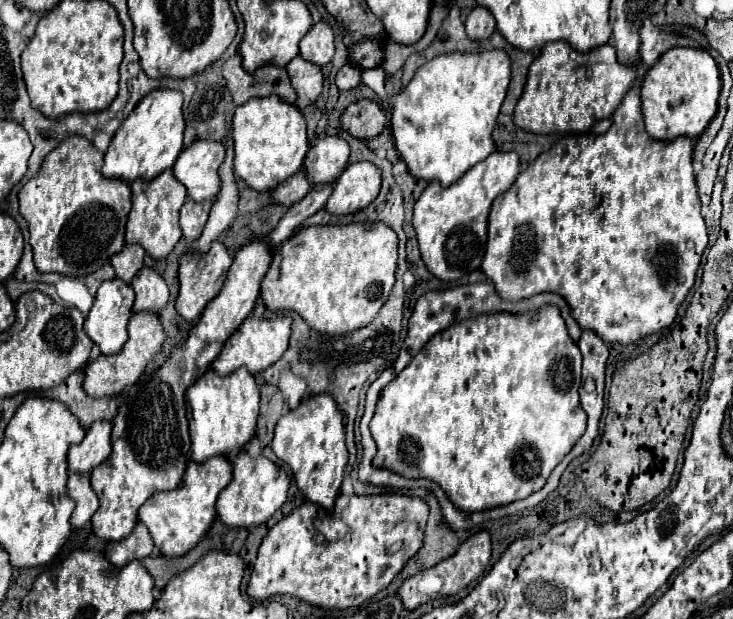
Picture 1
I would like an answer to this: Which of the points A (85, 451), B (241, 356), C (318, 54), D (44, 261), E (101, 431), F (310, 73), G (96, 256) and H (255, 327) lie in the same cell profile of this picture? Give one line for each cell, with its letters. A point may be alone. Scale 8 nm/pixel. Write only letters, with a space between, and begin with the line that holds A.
A E
B H
C
D G
F

